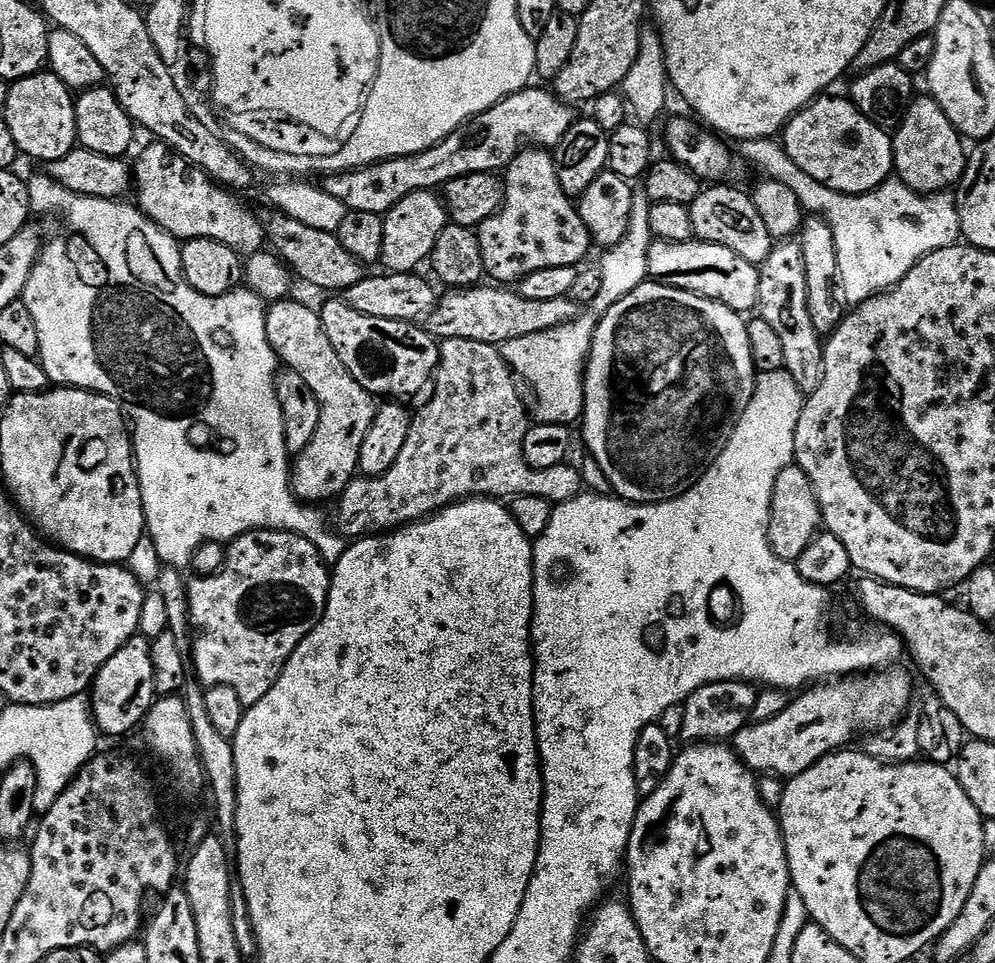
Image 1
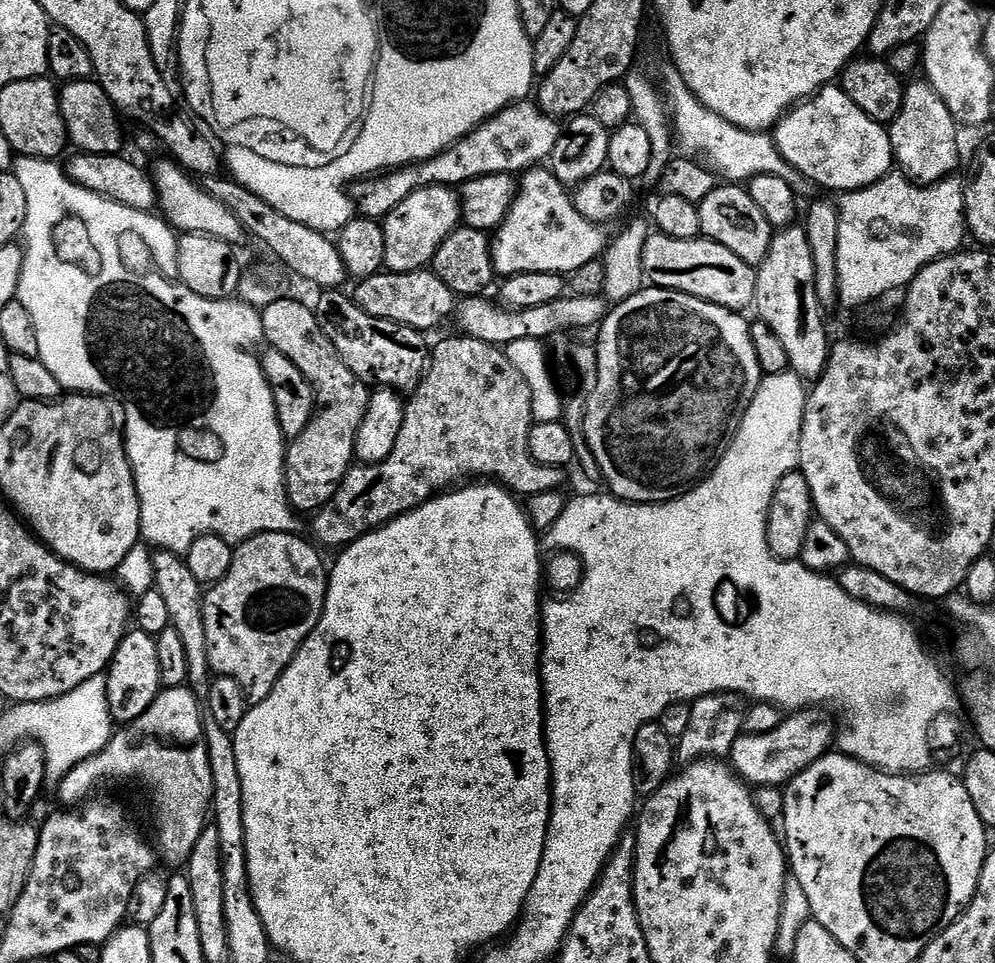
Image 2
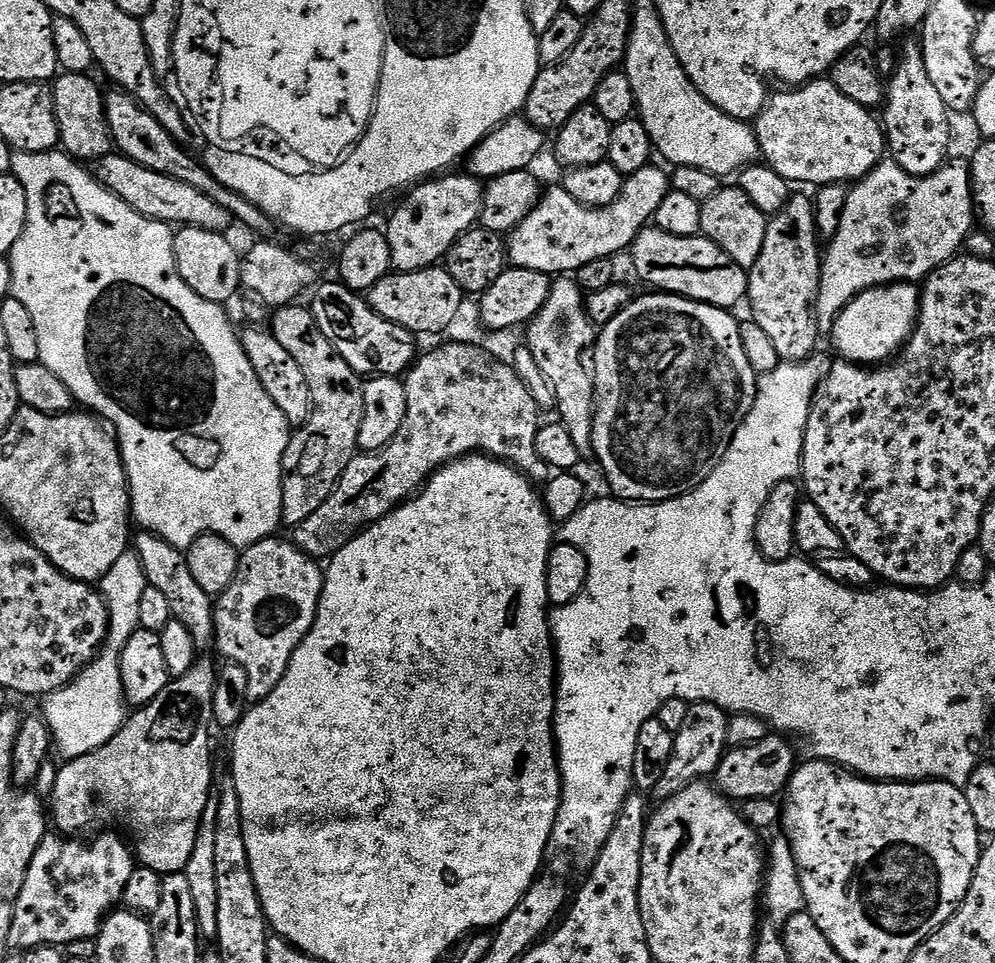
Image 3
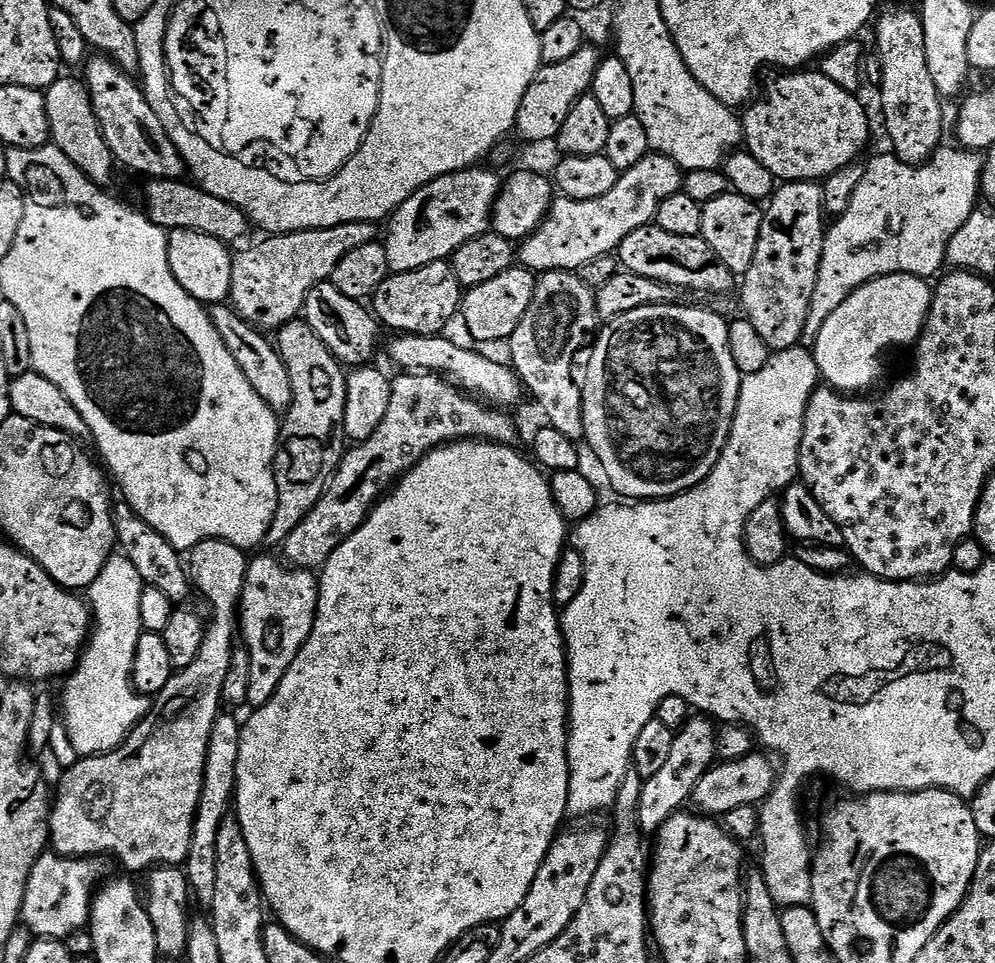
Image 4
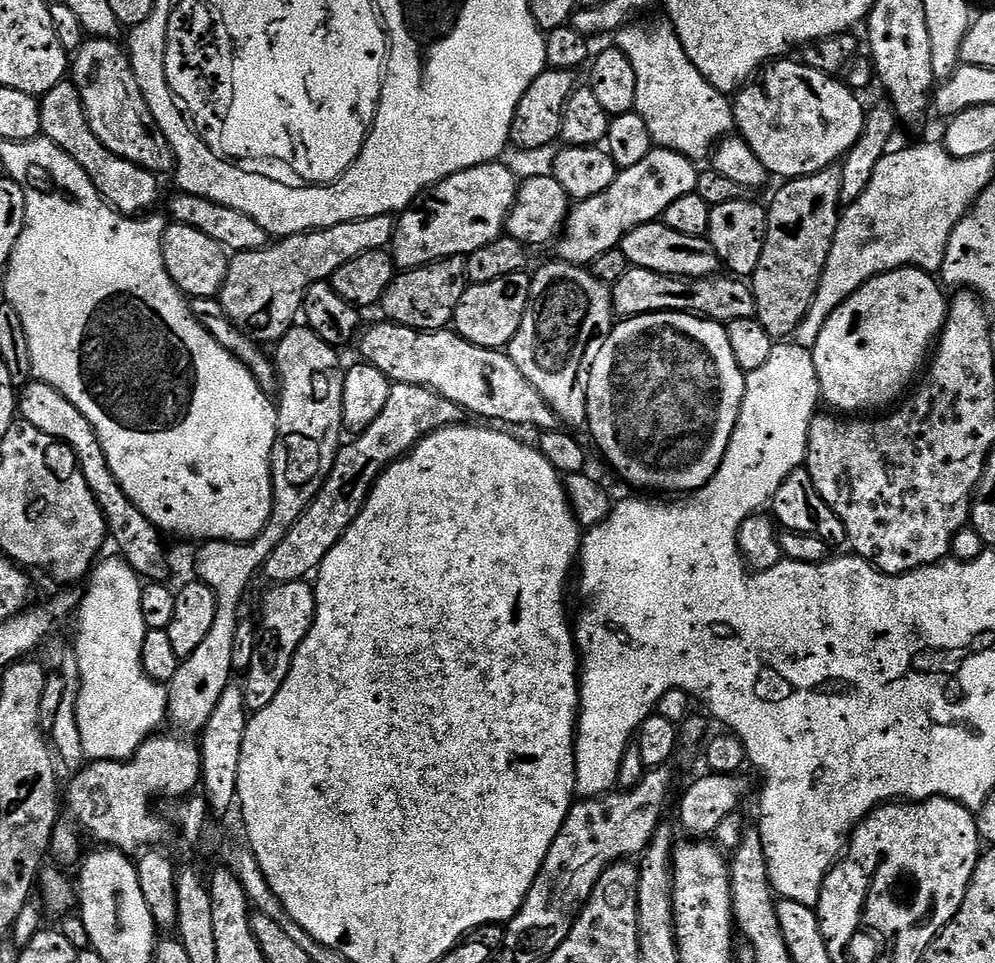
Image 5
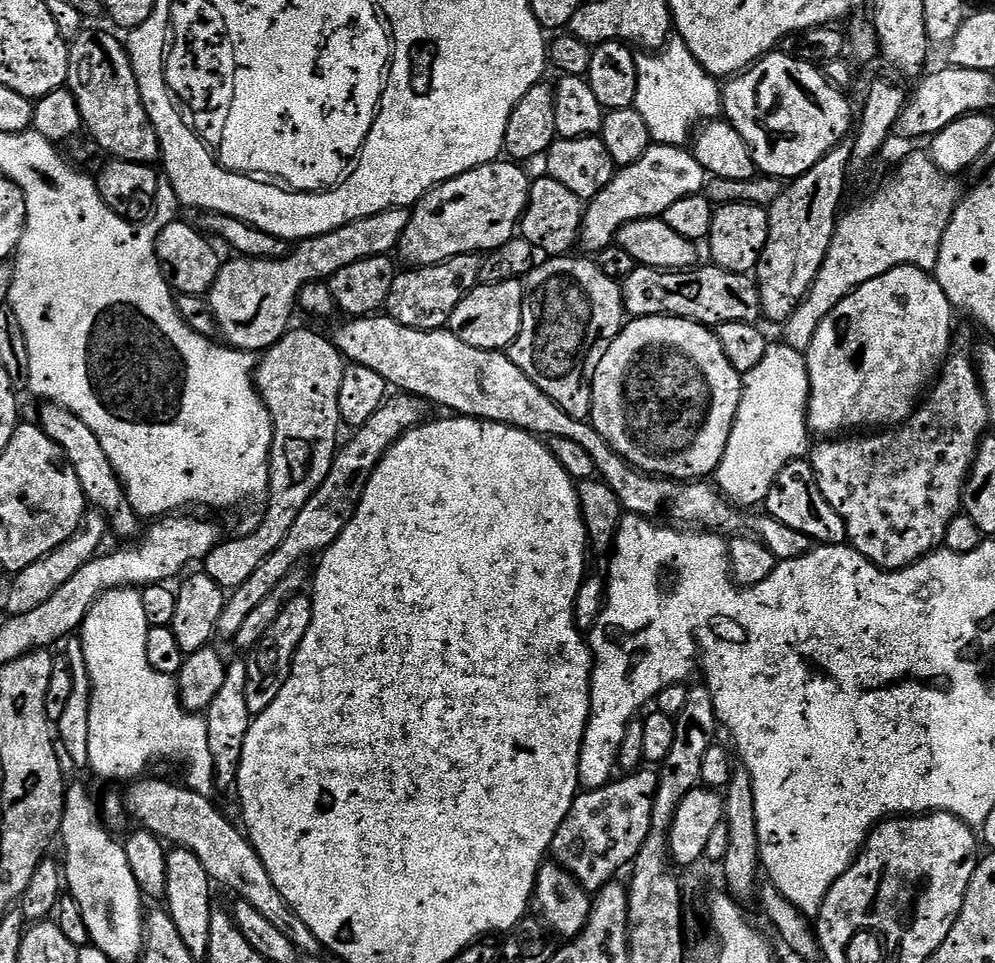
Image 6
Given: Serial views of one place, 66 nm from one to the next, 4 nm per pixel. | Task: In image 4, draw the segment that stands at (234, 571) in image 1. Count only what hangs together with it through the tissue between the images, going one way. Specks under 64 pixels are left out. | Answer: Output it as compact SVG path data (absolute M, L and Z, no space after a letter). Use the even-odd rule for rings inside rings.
M253 555L248 561L248 577L244 583L244 593L240 596L238 609L238 632L242 637L243 647L250 654L250 694L248 704L253 709L260 709L269 704L276 691L283 685L286 674L292 671L292 665L300 658L300 651L305 648L310 634L316 626L316 607L322 598L322 588L311 571L289 566L283 559L275 560L272 556Z

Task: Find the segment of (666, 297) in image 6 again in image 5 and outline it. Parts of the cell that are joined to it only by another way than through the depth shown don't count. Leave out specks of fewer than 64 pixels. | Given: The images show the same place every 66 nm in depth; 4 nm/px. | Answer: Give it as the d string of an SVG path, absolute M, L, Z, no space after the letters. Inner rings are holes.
M629 266L626 274L622 274L622 278L618 278L618 282L611 285L611 291L613 313L620 318L654 314L655 312L689 312L692 316L703 316L705 320L718 320L726 326L731 320L753 318L756 315L756 303L751 287L743 279L731 274L690 278L689 276L667 276L658 274L654 270Z

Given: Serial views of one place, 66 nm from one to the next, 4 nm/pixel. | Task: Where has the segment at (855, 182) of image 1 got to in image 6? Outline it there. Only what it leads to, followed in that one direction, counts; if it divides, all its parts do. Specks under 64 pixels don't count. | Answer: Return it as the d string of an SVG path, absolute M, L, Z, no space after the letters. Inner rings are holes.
M773 50L723 85L722 112L734 130L742 134L746 146L750 146L757 169L765 176L791 182L822 162L822 158L853 131L854 108L852 112L852 104L844 96L845 93L833 85L817 65Z

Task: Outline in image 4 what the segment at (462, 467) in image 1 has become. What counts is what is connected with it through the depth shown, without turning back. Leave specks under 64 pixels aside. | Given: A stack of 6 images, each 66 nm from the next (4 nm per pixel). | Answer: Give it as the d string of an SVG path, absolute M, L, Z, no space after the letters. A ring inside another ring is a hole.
M404 372L400 377L395 377L392 380L390 410L386 410L386 418L382 418L382 426L378 426L378 430L374 430L370 438L359 441L345 451L318 506L314 506L314 510L310 510L310 514L306 514L303 522L284 539L283 559L294 568L323 569L325 562L332 559L334 553L339 552L343 544L347 544L359 528L364 527L364 521L369 519L370 513L385 499L386 493L396 481L404 477L407 472L411 472L412 467L420 463L420 459L433 450L455 445L461 440L488 440L493 446L515 445L517 443L516 424L508 416L511 415L507 411L497 410L481 402L477 397L465 392L453 381L439 374Z

